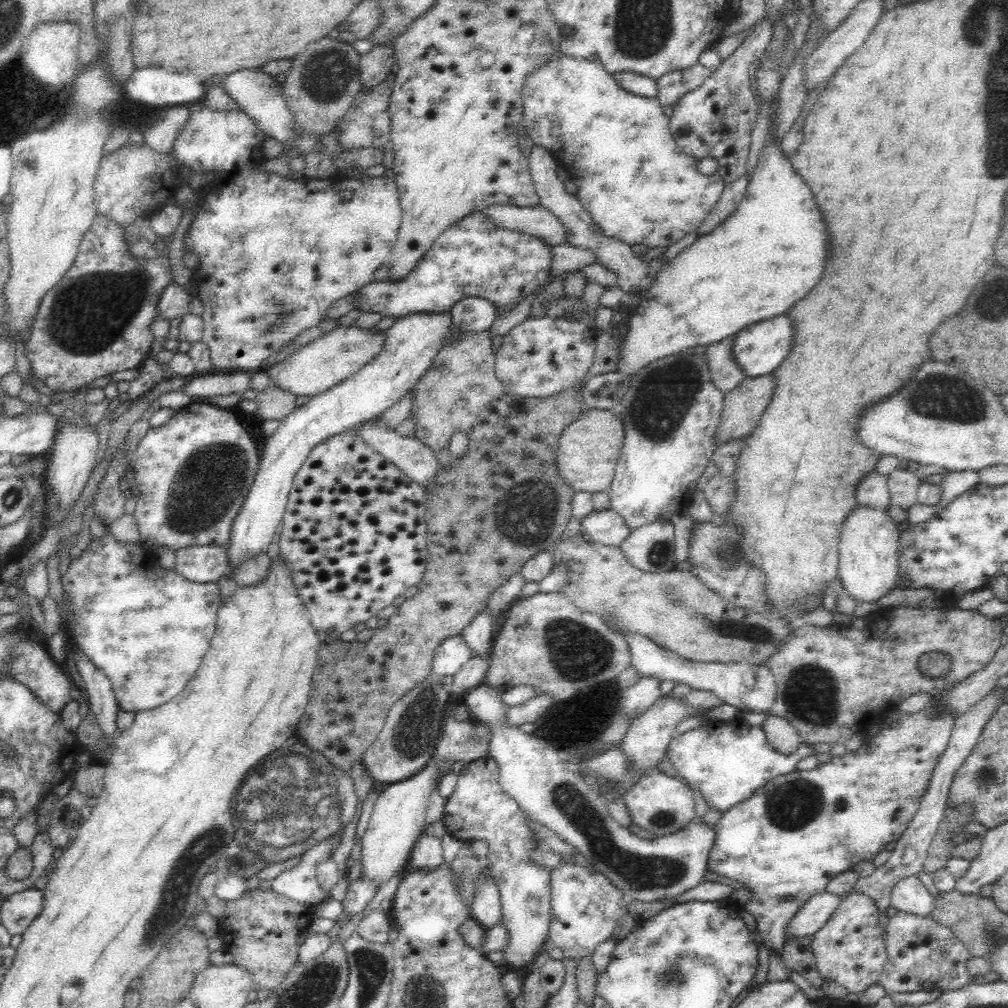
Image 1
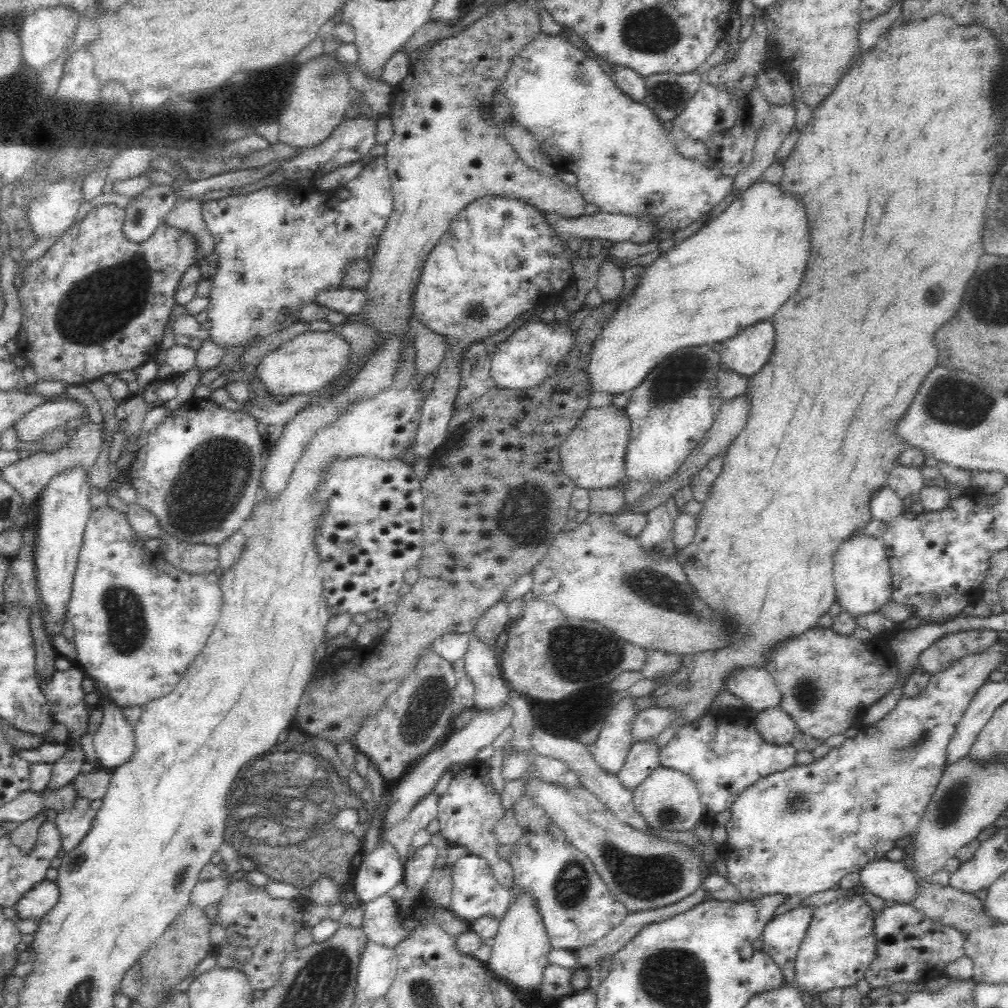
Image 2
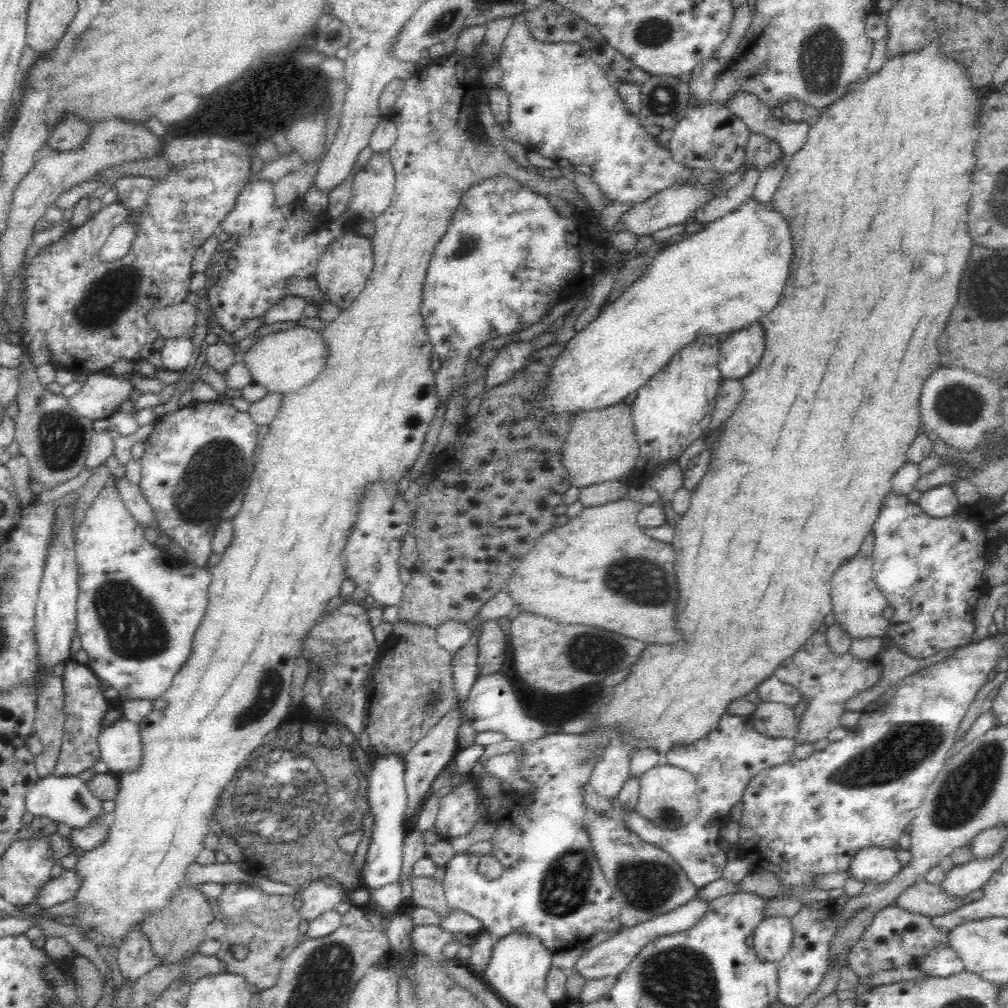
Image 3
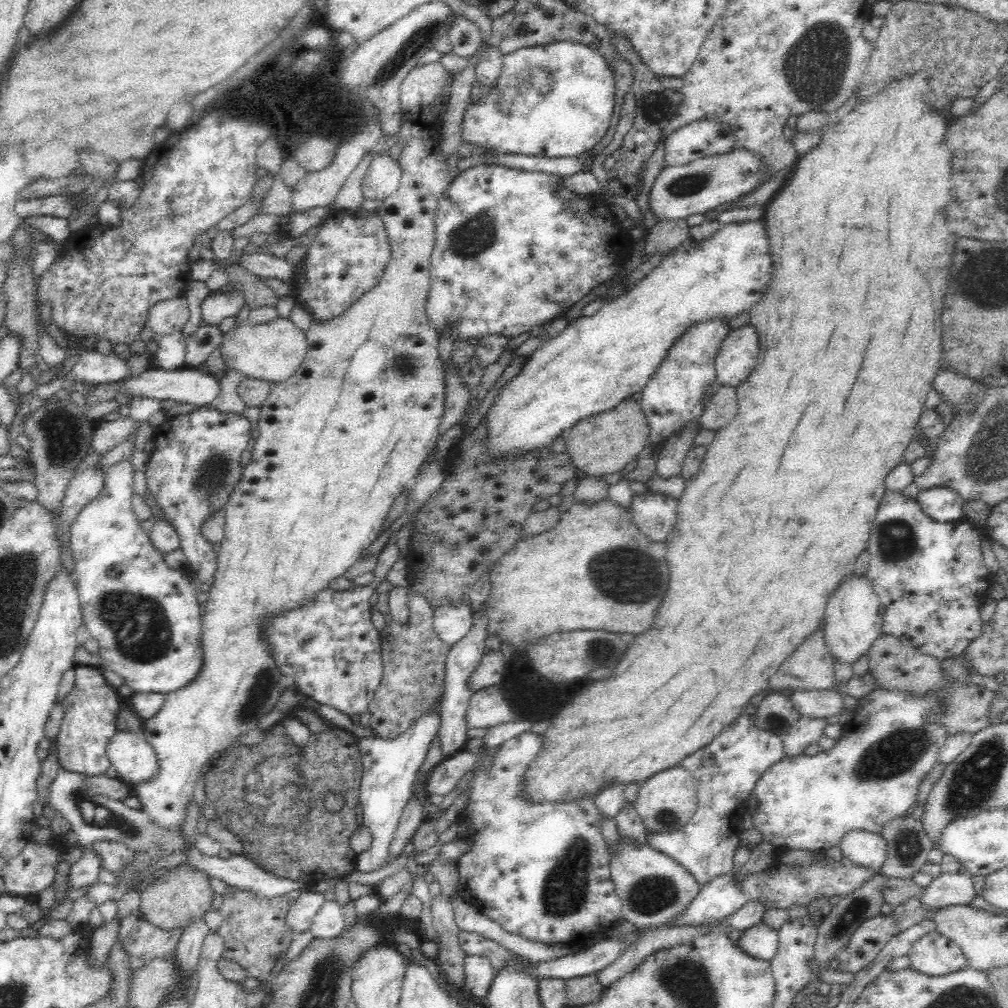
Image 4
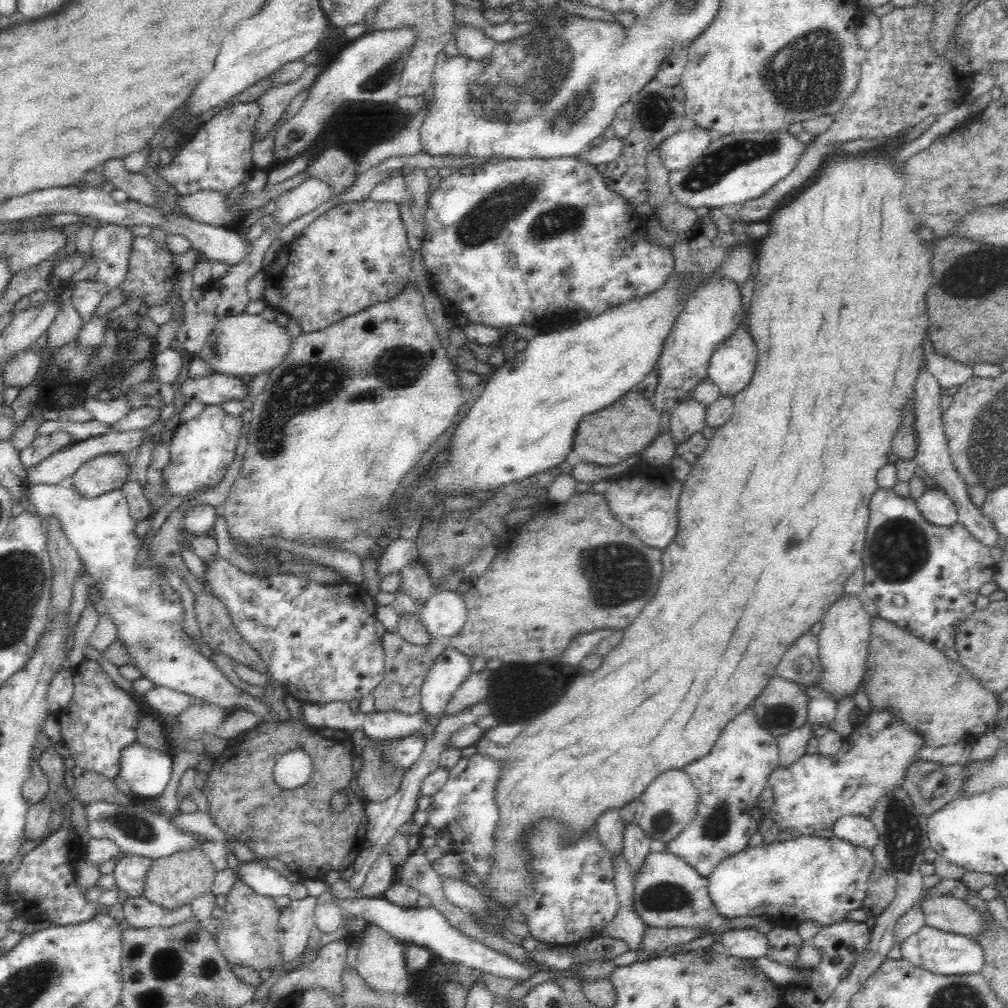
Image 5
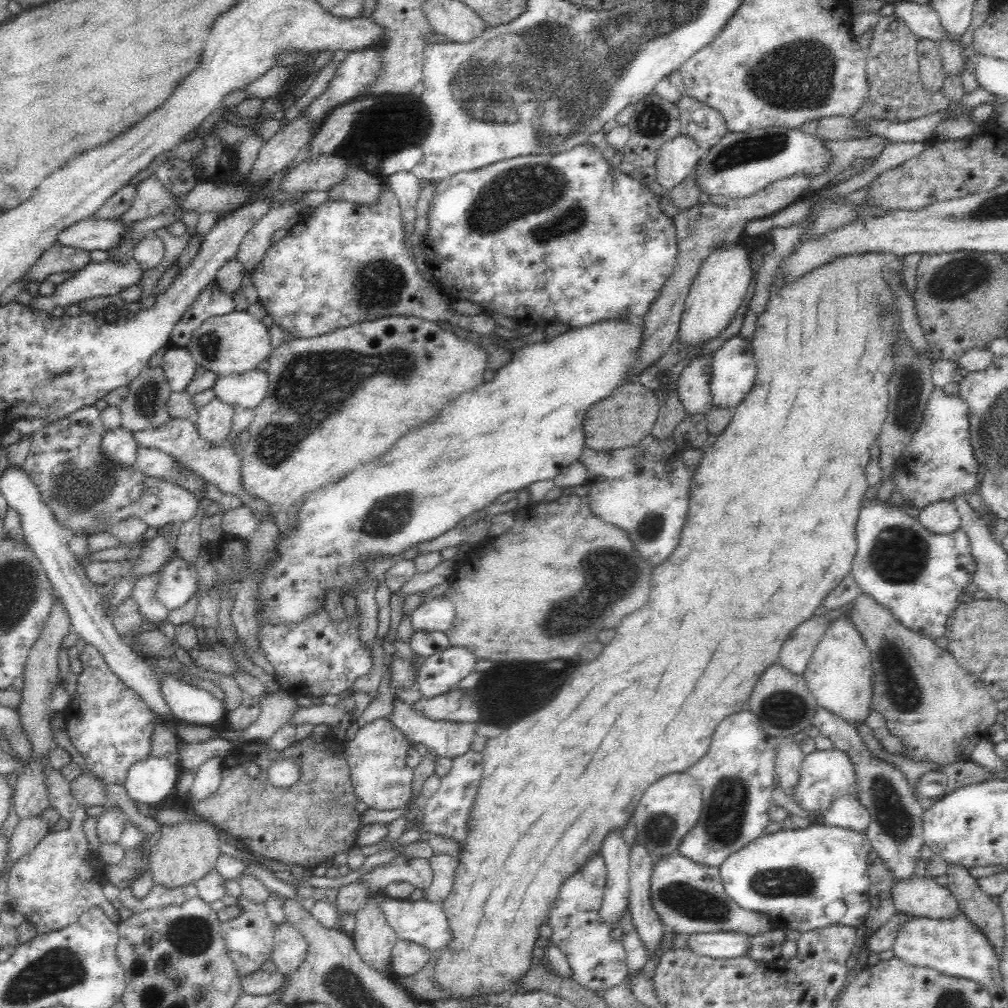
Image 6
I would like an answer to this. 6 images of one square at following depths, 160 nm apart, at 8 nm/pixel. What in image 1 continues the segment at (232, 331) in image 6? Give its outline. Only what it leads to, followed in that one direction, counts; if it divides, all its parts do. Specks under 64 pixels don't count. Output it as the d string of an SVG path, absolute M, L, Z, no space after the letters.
M340 325L314 342L304 345L283 362L268 366L265 370L270 376L270 384L296 396L313 397L320 394L342 380L346 380L365 364L376 360L376 356L380 356L380 352L384 348L386 333L387 329L362 328L356 325L343 327Z

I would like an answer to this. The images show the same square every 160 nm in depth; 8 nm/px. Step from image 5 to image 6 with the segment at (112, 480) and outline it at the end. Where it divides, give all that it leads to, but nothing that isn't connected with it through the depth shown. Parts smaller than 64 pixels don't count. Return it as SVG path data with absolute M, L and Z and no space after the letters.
M121 426L116 430L106 430L100 440L100 452L120 467L136 465L138 449L132 431Z

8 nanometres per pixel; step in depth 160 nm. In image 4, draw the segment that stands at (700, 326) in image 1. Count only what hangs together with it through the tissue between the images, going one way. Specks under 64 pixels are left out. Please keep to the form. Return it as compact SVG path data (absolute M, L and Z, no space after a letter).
M764 220L747 221L744 223L720 224L720 229L707 239L702 239L700 242L695 241L693 246L685 248L680 244L672 252L666 254L659 264L651 270L638 284L630 287L620 296L604 303L602 308L596 314L589 317L578 317L571 325L560 332L558 336L552 337L533 352L530 360L527 360L517 375L511 378L510 382L500 390L498 398L494 400L494 405L488 410L485 416L485 425L487 426L487 452L491 454L493 460L498 460L502 456L516 458L528 450L540 448L540 446L548 446L556 436L565 434L576 422L583 418L598 414L613 409L617 404L620 404L626 397L630 397L635 392L641 392L645 384L650 380L652 373L660 366L660 363L668 356L668 352L672 345L686 332L698 323L711 321L712 319L729 320L738 316L738 314L748 313L752 310L755 304L758 304L765 293L765 290L770 284L773 277L774 267L768 233Z

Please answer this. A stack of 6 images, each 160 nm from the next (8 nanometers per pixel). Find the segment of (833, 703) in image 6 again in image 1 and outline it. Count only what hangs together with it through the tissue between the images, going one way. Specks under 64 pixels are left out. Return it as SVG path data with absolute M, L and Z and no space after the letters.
M858 505L846 514L840 533L837 577L863 610L874 608L874 602L887 595L897 584L902 530L898 529L888 509L888 506L872 508Z

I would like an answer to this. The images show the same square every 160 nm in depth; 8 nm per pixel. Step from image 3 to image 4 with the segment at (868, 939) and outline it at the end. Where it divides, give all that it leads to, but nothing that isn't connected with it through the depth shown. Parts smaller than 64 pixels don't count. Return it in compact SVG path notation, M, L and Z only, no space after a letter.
M880 913L861 922L852 933L848 946L837 952L838 970L855 973L867 967L899 932L891 914Z

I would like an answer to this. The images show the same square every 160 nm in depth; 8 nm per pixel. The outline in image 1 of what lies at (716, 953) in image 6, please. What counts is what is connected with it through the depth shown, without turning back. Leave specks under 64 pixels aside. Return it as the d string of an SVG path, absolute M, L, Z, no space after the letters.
M827 891L812 895L810 900L804 903L802 908L789 920L785 928L785 934L796 938L796 936L808 936L814 934L819 928L828 922L838 905L842 902L842 894Z

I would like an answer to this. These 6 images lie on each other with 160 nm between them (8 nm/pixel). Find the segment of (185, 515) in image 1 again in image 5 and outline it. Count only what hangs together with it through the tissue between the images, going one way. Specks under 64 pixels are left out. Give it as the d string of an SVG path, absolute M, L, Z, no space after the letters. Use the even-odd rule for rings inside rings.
M206 405L195 418L179 423L170 440L169 463L160 469L165 496L196 496L220 484L236 458L242 425L240 416L224 412L220 405ZM221 557L210 563L203 561L203 564L202 583L226 606L238 633L266 663L268 675L283 685L294 699L302 704L360 701L372 694L384 678L385 652L374 624L378 607L362 584L346 580L338 585L324 585L285 573L260 579L241 572Z

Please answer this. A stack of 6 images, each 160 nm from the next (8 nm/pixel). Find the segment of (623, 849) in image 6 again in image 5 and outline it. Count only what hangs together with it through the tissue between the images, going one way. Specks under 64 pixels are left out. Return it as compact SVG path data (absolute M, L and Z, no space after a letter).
M606 808L598 820L595 827L598 831L600 841L606 847L606 850L612 854L623 852L623 833L624 821L620 817L620 808Z

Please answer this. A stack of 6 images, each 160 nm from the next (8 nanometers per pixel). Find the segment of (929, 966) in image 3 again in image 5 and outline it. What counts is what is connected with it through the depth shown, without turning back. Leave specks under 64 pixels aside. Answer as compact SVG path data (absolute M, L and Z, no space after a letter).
M926 924L916 934L908 936L899 947L902 959L937 975L976 974L984 966L984 951L980 943L970 937L944 932Z

